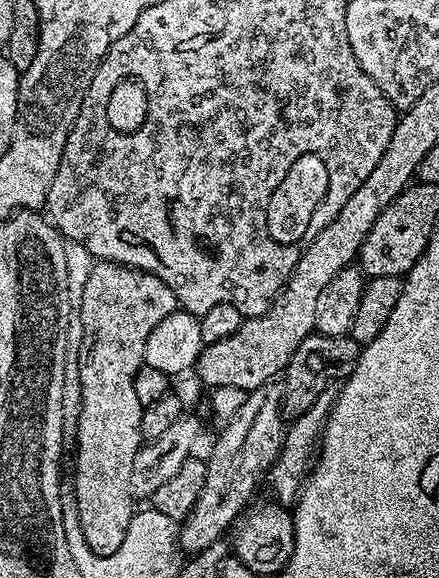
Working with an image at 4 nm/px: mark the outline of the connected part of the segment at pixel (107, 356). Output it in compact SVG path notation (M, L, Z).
M99 261L97 264L94 264L87 283L84 284L83 302L80 304L80 310L76 313L77 318L83 325L82 349L79 352L79 360L76 367L76 375L82 385L82 411L79 413L76 437L78 451L74 454L74 487L72 487L72 493L76 498L76 504L79 506L80 528L83 529L84 538L87 540L92 552L100 557L111 556L112 553L120 548L124 541L125 533L128 532L129 521L132 520L136 511L136 499L130 493L130 481L132 480L132 464L136 460L136 452L144 445L144 437L141 430L141 416L144 408L136 396L134 377L137 376L138 369L144 365L146 345L148 344L148 336L152 332L152 328L156 328L156 324L163 322L173 310L179 309L179 306L180 303L174 294L174 290L168 288L164 284L164 280L160 280L155 274L145 274L144 271L136 270L132 266L122 266L119 262Z

